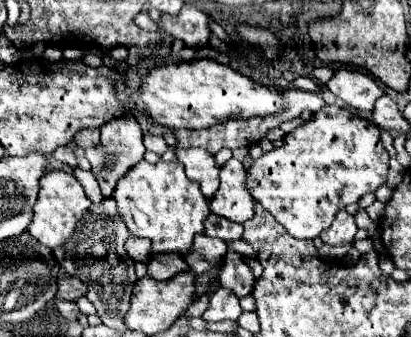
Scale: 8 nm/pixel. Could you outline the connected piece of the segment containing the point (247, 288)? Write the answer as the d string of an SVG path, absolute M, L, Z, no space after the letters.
M228 250L218 280L224 288L230 288L238 298L250 294L254 290L254 276L250 266L242 260L242 256L234 250Z

